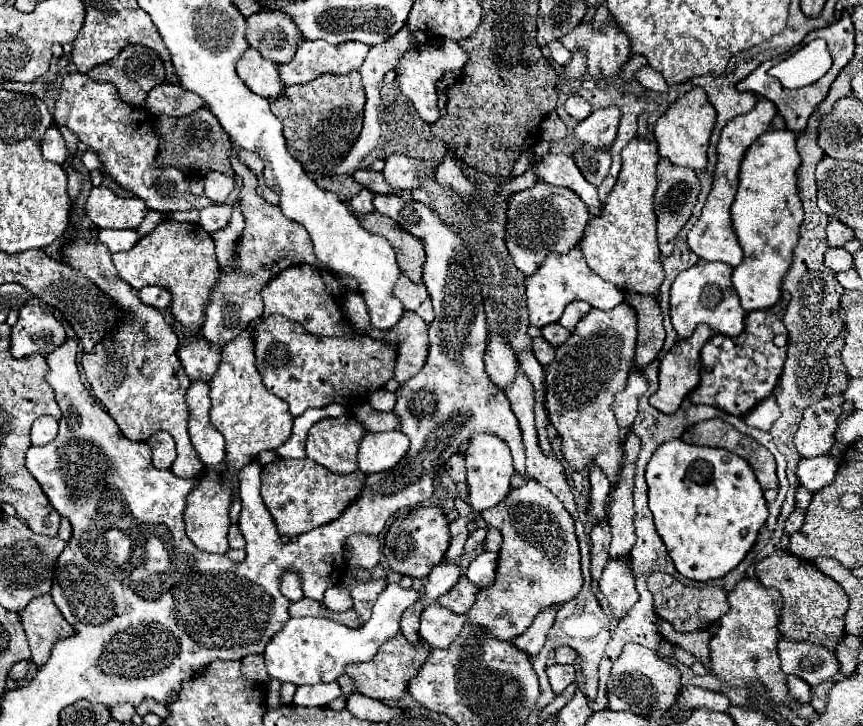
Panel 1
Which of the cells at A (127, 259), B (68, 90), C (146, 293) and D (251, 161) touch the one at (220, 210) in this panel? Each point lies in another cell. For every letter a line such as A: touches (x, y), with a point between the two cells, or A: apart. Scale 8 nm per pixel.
A: touches (203, 228)
B: touches (207, 206)
C: apart
D: apart

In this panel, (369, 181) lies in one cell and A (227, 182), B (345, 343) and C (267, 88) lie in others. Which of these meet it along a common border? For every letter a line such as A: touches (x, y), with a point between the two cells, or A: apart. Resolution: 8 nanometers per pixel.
A: apart
B: apart
C: apart

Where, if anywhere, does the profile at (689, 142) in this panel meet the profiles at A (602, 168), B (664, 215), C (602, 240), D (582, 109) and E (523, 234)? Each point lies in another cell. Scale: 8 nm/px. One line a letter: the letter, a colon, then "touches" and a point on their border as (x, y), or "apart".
A: apart
B: touches (678, 165)
C: touches (657, 146)
D: apart
E: apart

